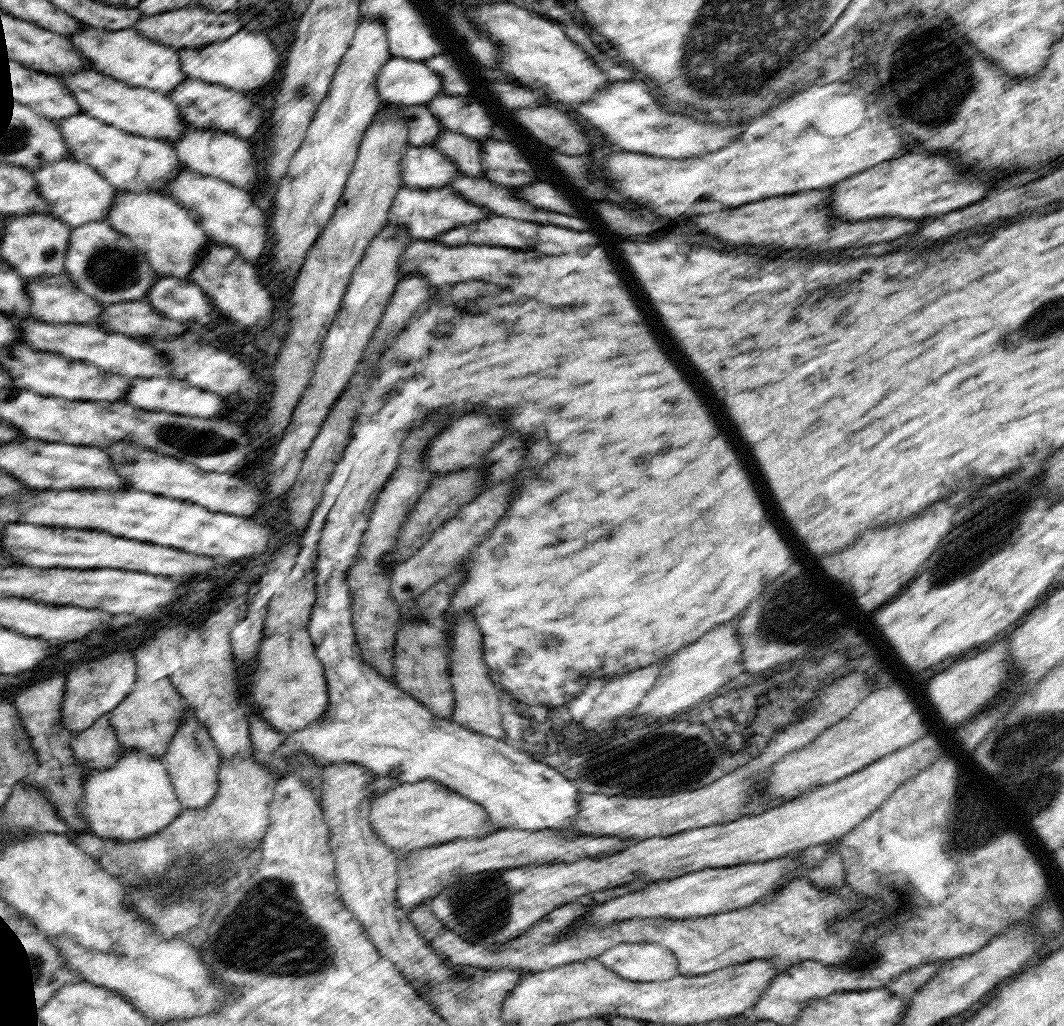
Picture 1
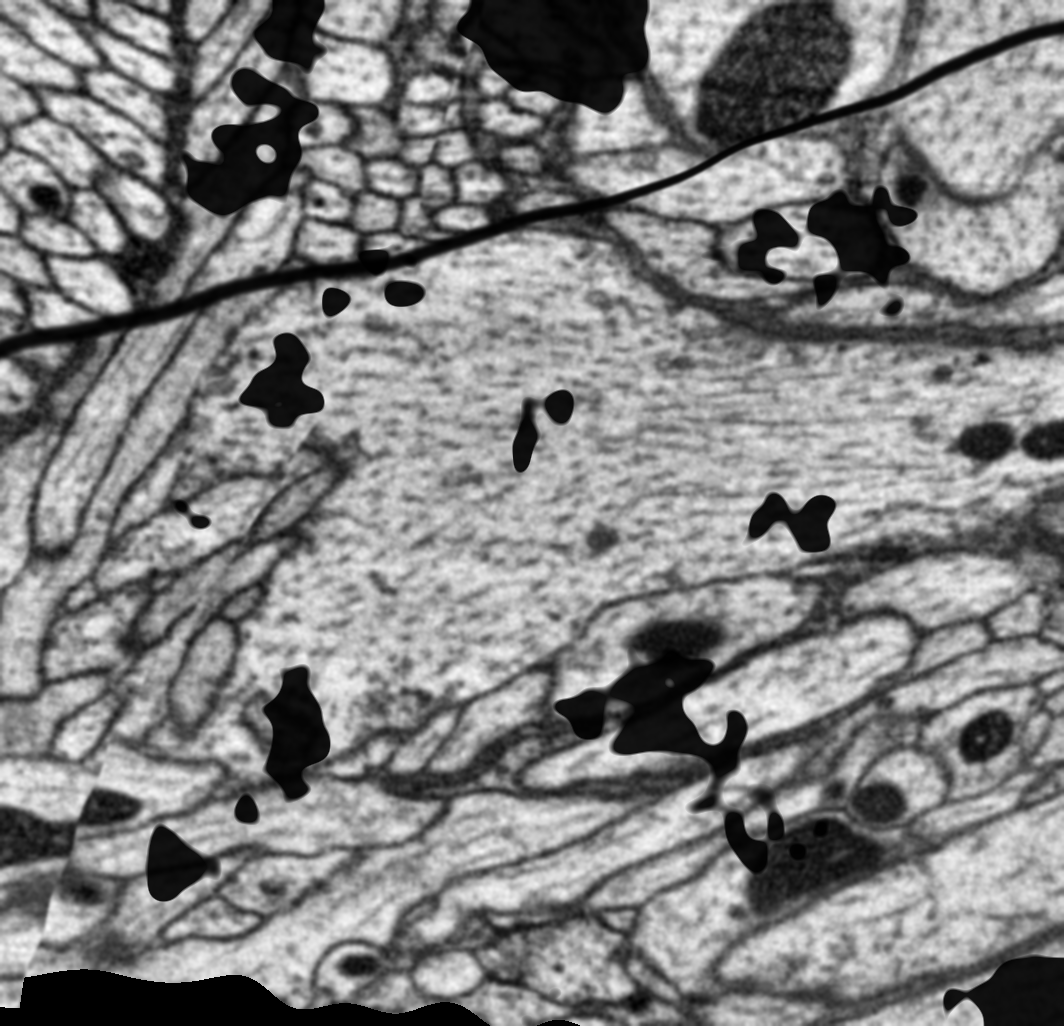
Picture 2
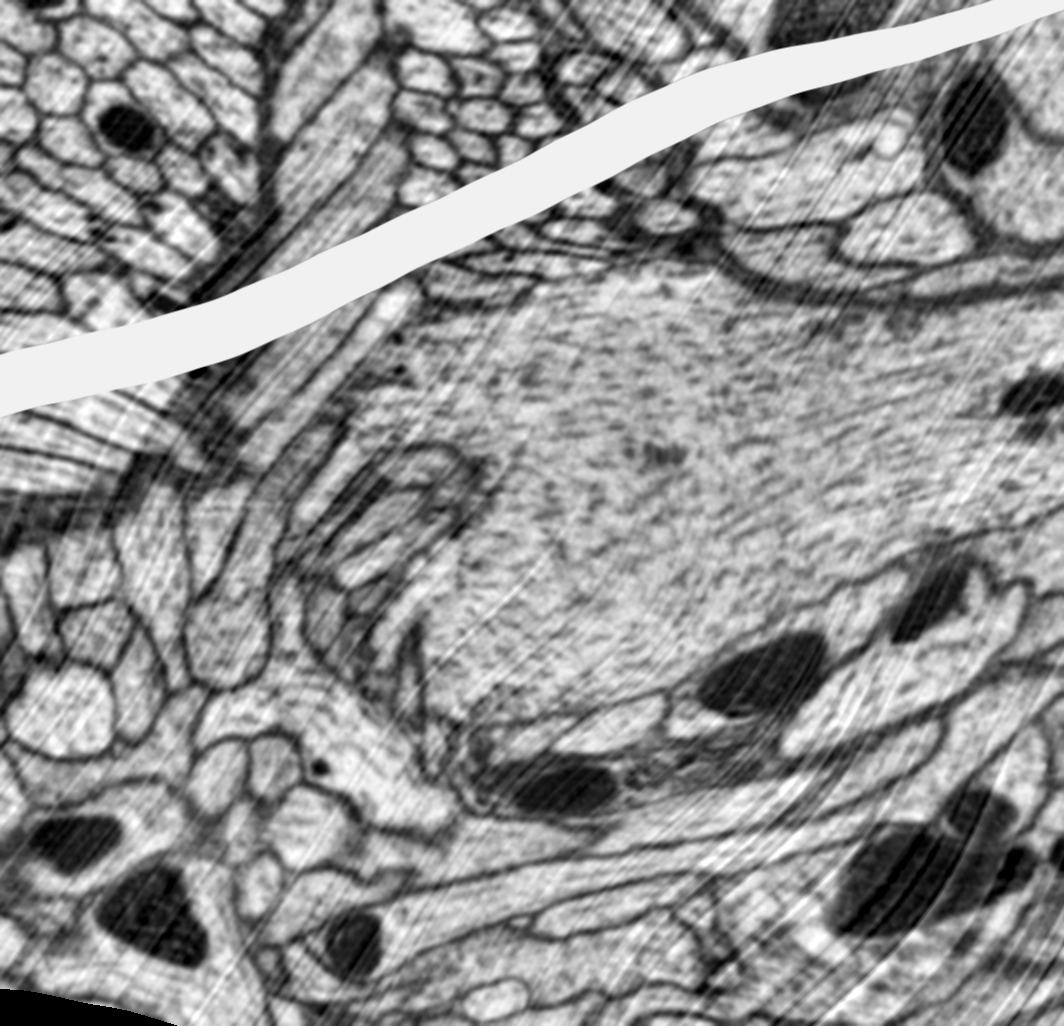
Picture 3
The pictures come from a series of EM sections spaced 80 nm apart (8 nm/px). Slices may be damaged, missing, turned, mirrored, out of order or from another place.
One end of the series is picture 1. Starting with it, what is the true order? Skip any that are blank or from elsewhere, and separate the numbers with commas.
1, 3, 2

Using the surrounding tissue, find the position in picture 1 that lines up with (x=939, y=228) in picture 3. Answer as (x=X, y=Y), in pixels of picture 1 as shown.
(x=921, y=186)

